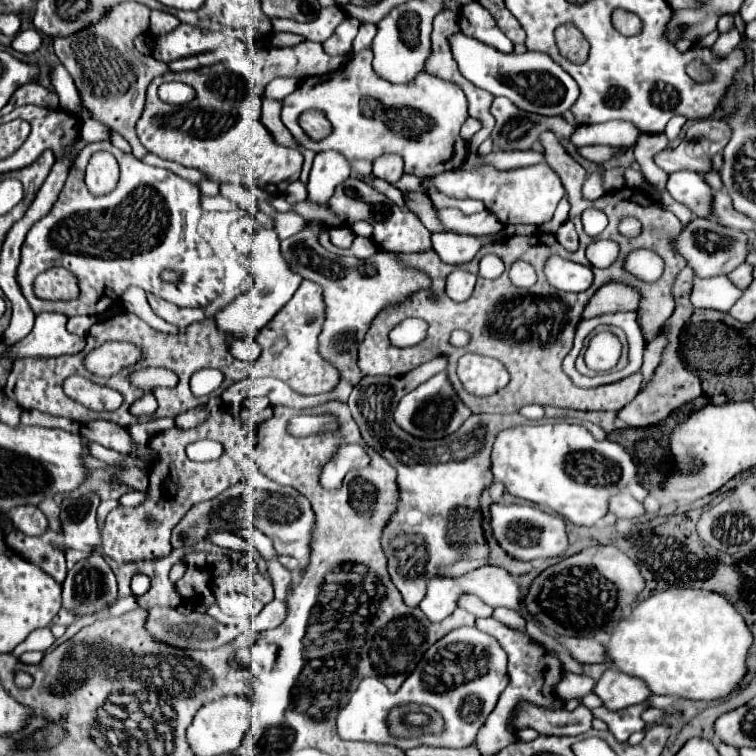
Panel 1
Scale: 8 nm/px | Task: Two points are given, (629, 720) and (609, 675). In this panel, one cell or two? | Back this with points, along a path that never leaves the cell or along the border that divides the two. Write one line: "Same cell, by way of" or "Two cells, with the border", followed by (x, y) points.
Two cells, with the border (602, 707), (611, 710), (612, 712), (619, 712), (620, 710), (624, 710), (624, 708), (627, 708), (628, 706), (641, 705), (641, 703), (646, 702)

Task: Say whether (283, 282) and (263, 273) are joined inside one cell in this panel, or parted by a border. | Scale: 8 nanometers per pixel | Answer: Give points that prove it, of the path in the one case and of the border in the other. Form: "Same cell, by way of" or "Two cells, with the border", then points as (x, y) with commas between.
Same cell, by way of (273, 279)

